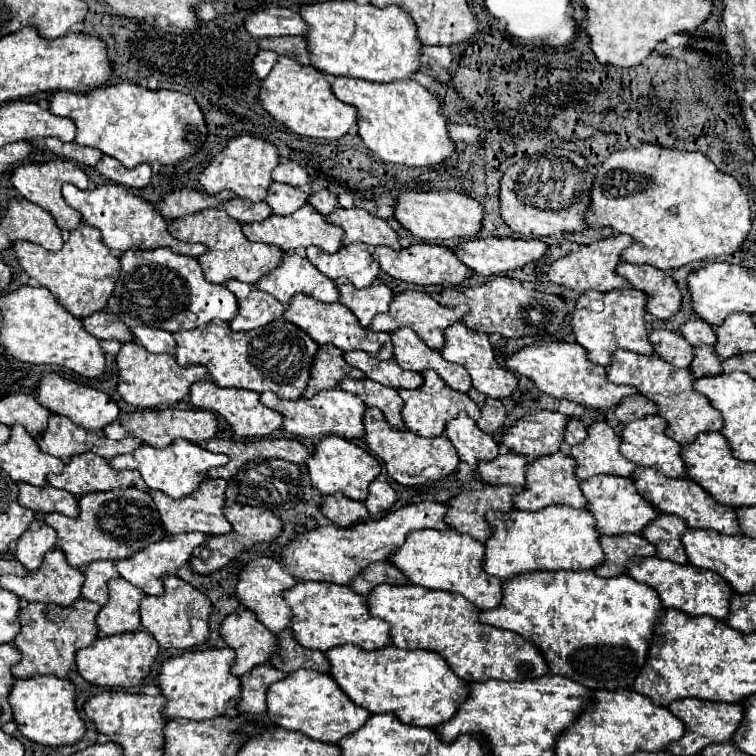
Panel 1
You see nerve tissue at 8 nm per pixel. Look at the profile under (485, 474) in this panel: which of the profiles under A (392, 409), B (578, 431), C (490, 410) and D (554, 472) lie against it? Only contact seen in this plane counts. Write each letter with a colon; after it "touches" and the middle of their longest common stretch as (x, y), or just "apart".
A: apart
B: apart
C: apart
D: touches (525, 473)

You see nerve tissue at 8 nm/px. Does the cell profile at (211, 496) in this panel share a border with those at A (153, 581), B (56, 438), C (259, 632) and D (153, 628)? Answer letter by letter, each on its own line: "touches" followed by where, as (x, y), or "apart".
A: touches (187, 532)
B: apart
C: apart
D: apart

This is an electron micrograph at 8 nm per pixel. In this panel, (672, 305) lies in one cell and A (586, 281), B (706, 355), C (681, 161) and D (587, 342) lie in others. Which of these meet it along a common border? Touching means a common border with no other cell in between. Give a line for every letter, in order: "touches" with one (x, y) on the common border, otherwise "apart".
A: touches (621, 276)
B: apart
C: touches (645, 264)
D: touches (641, 292)

